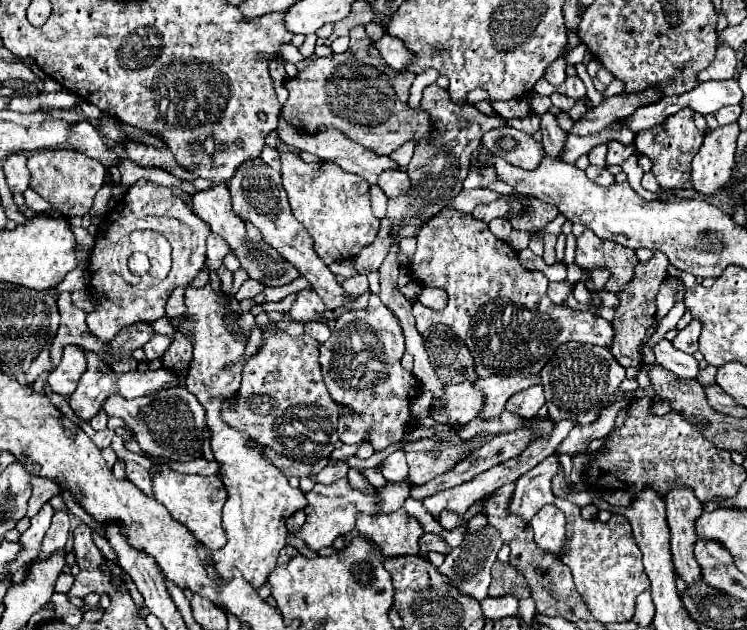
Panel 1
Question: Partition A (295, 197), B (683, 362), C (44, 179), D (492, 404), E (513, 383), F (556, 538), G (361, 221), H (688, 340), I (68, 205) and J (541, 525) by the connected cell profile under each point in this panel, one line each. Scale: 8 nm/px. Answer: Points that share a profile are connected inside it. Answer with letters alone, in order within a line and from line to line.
A G
B
C I
D E
F J
H

